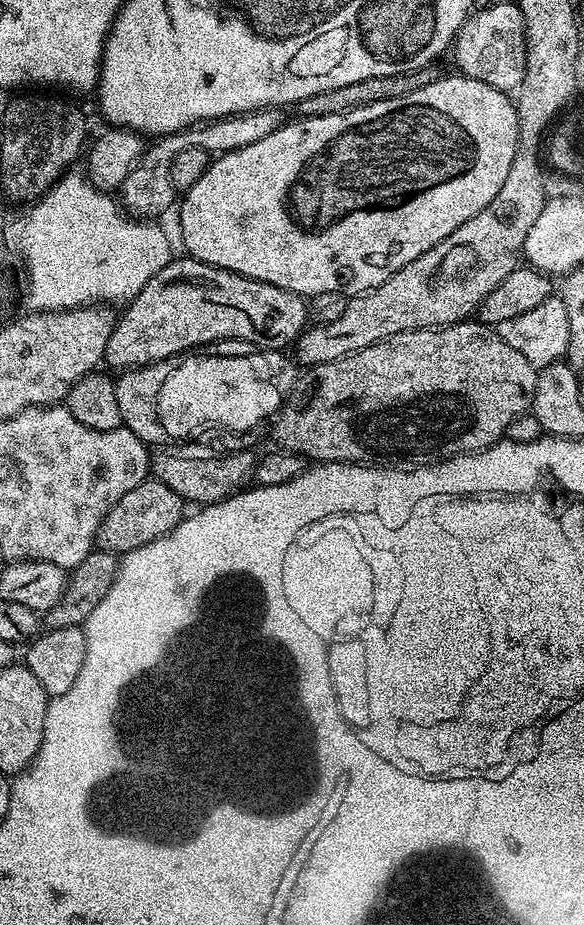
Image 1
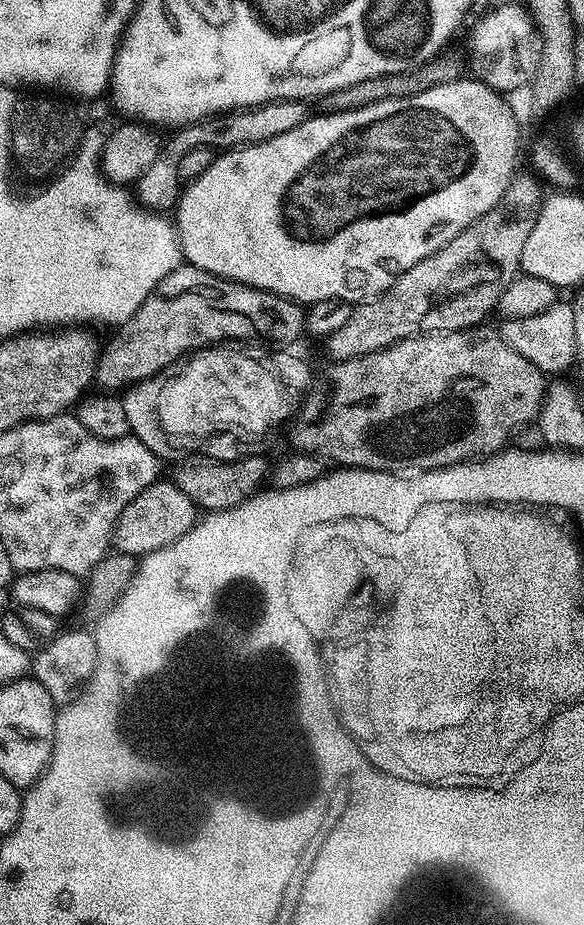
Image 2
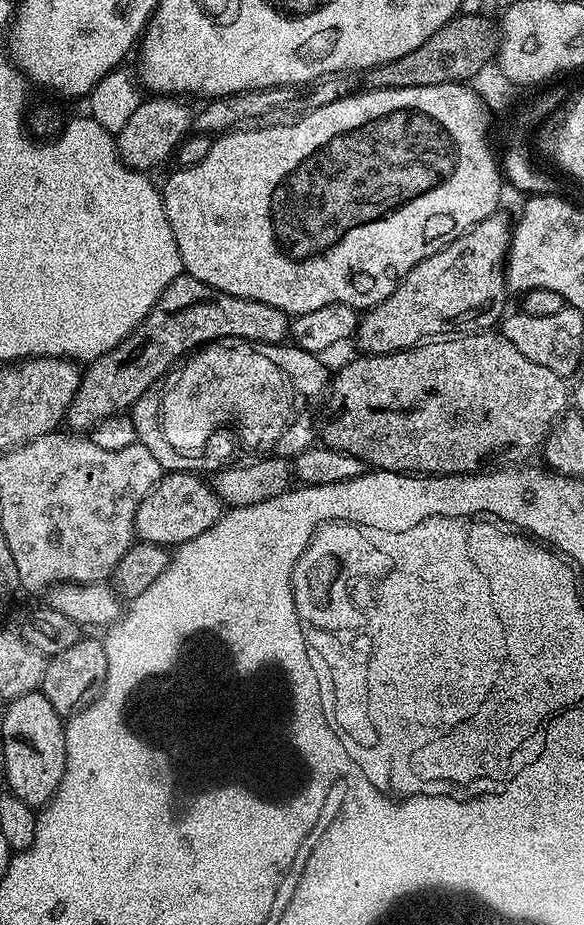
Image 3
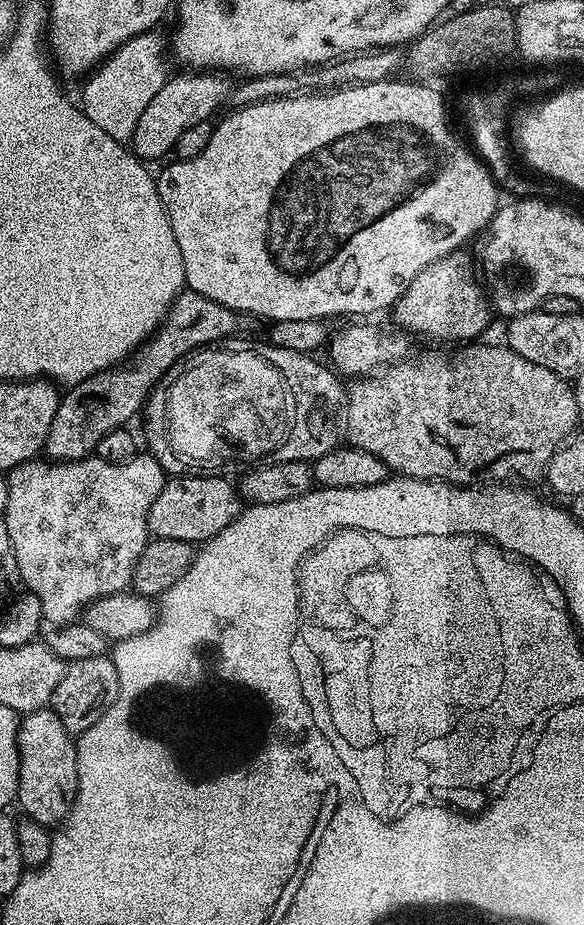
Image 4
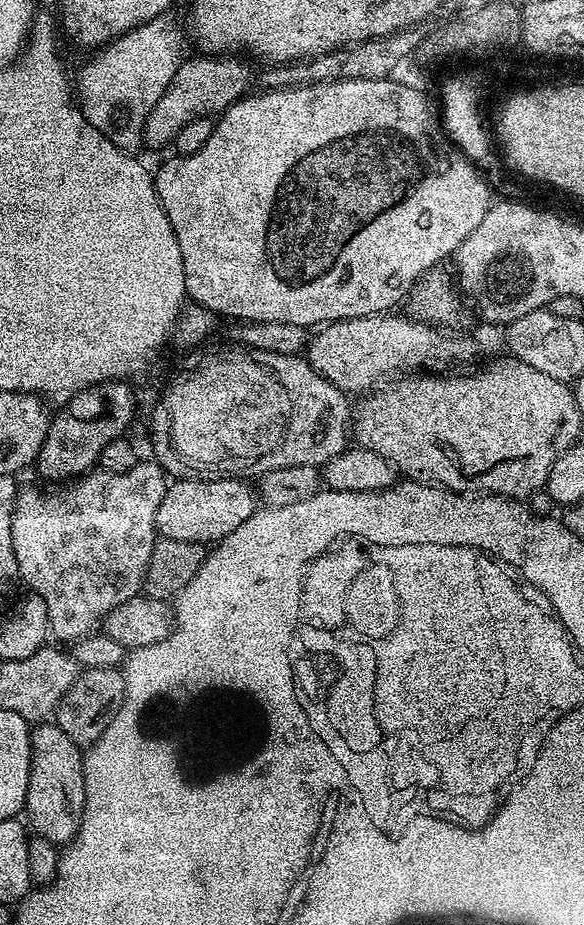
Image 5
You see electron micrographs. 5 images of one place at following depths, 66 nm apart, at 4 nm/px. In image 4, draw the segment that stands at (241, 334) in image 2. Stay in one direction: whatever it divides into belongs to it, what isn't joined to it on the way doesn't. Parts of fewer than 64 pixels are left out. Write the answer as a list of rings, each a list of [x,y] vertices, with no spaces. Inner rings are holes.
[[[181,291],[172,301],[159,328],[140,347],[114,367],[95,372],[90,378],[71,385],[61,395],[43,451],[49,452],[47,455],[56,462],[83,460],[85,456],[93,455],[98,442],[102,442],[110,430],[123,428],[129,423],[127,420],[141,415],[153,389],[178,362],[198,348],[231,337],[235,333],[232,331],[236,328],[236,320],[237,313],[226,306],[197,292]]]

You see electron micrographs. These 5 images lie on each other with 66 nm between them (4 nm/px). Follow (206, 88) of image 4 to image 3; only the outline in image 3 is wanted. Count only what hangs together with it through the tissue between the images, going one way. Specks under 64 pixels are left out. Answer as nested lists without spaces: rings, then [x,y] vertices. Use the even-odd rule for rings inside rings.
[[[160,94],[145,99],[135,108],[130,116],[130,122],[116,134],[116,152],[128,168],[136,171],[148,172],[173,155],[175,148],[189,133],[194,122],[194,110],[183,99]]]

